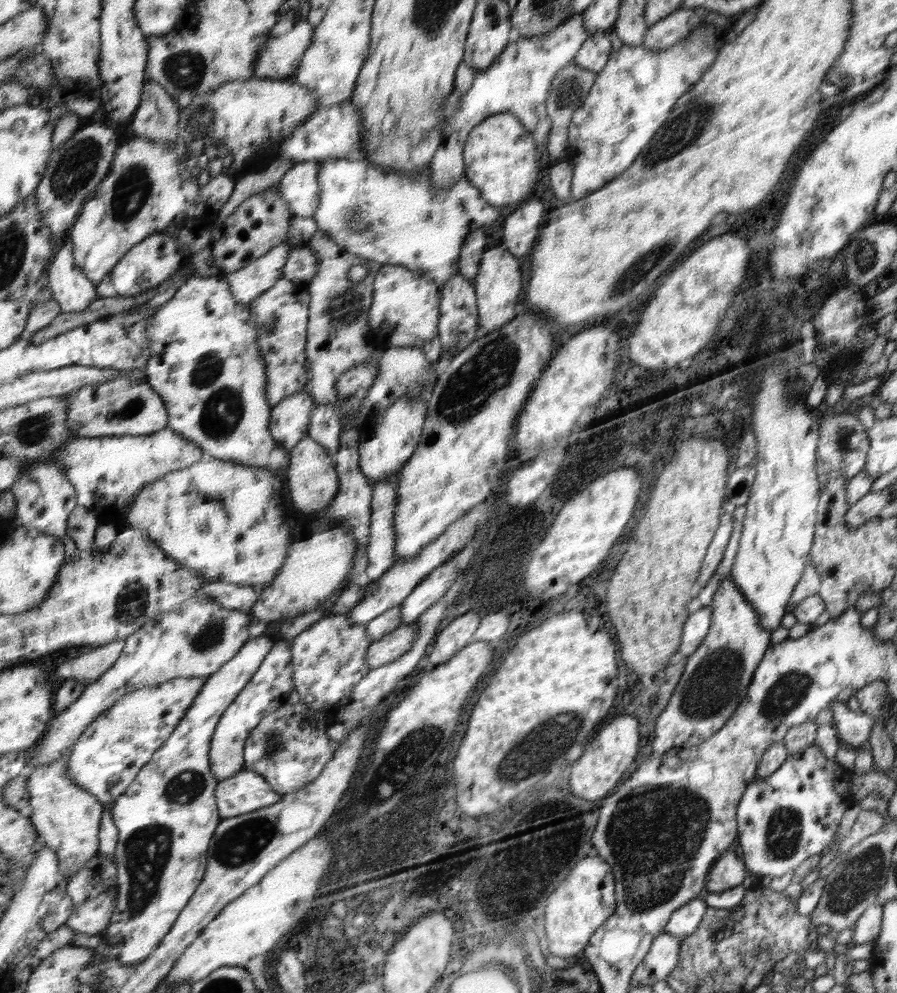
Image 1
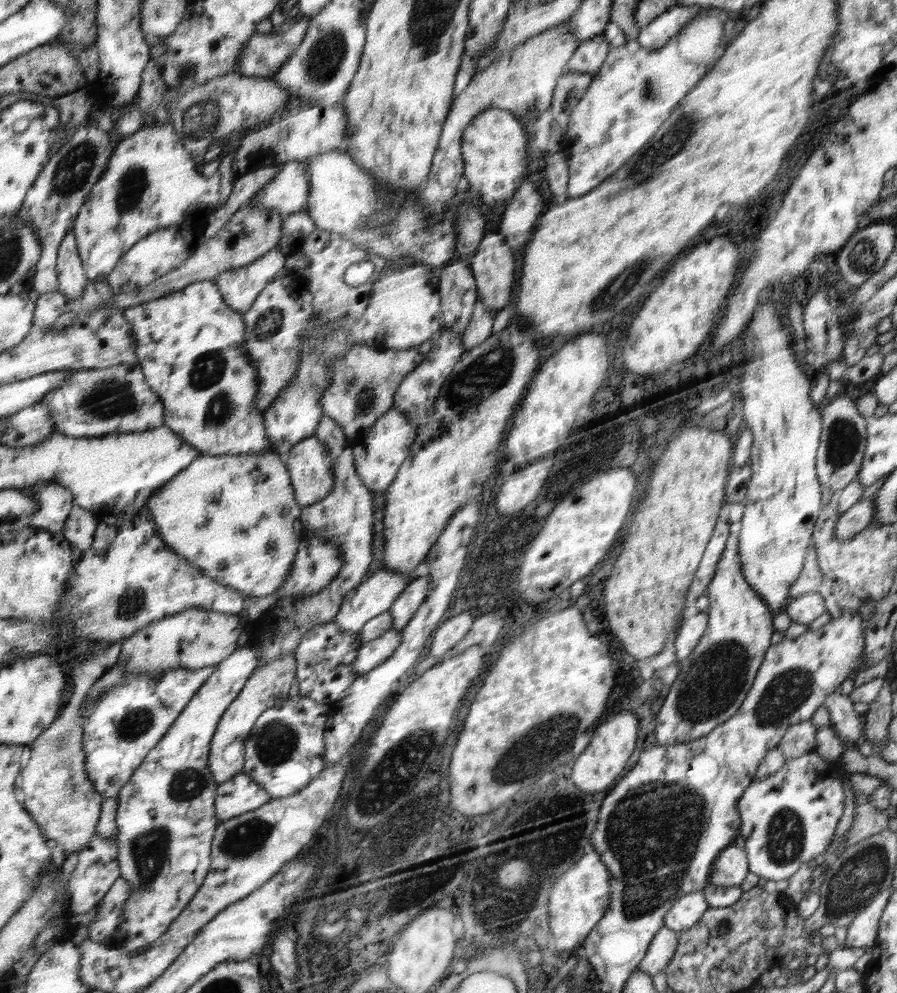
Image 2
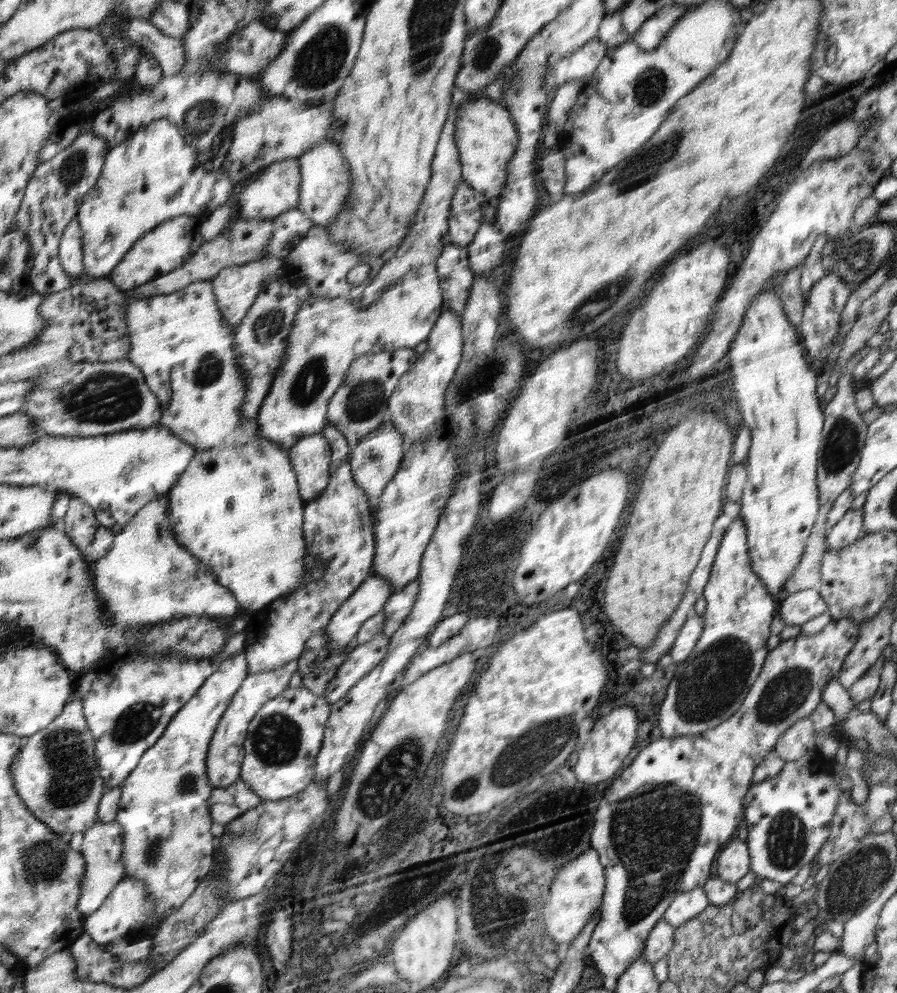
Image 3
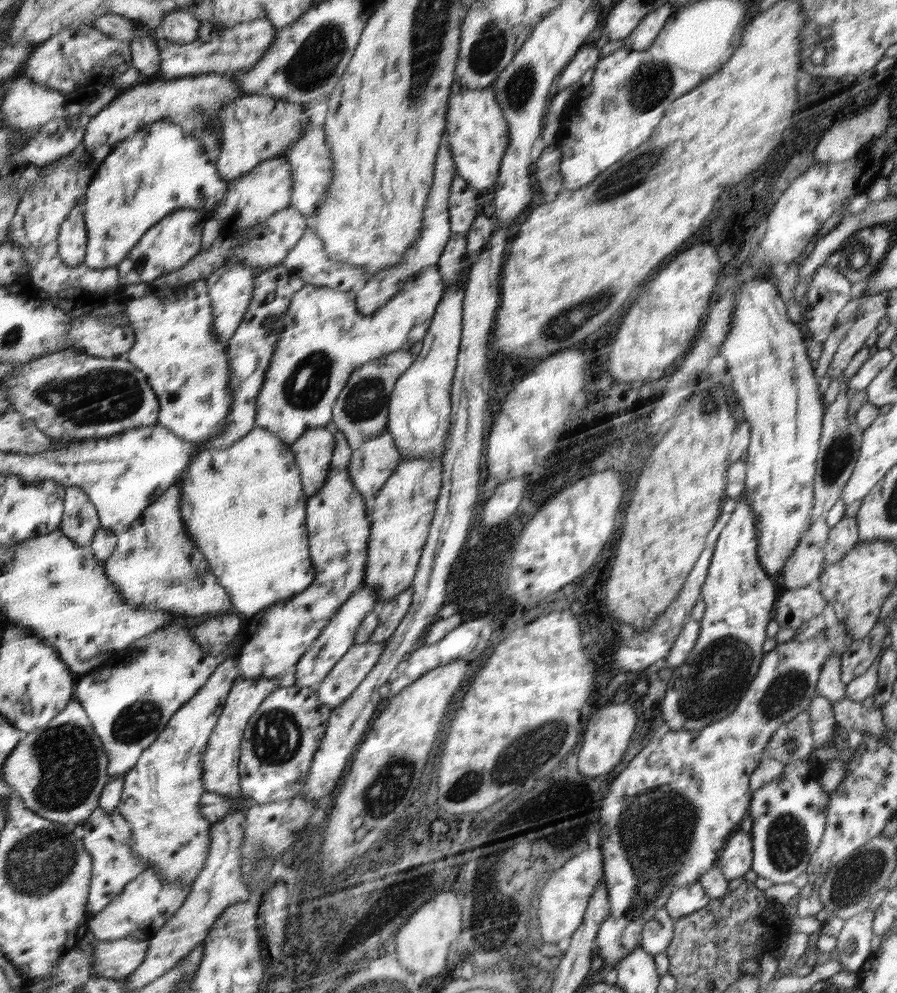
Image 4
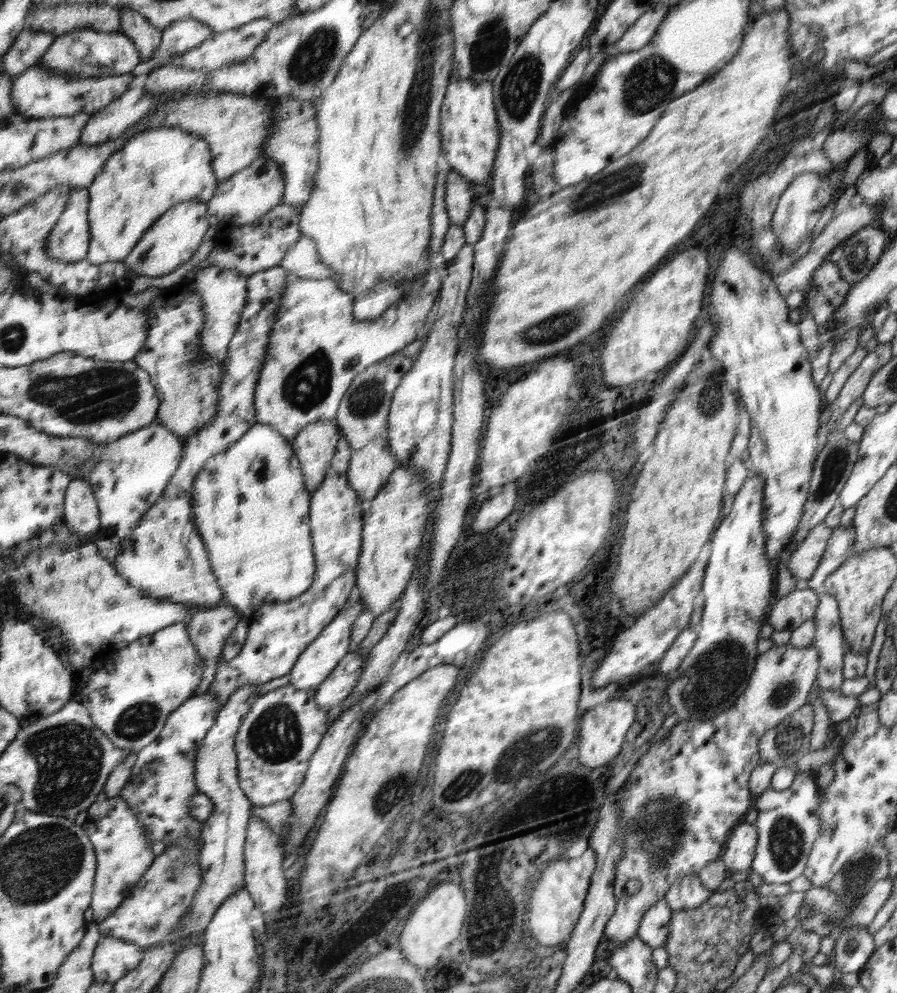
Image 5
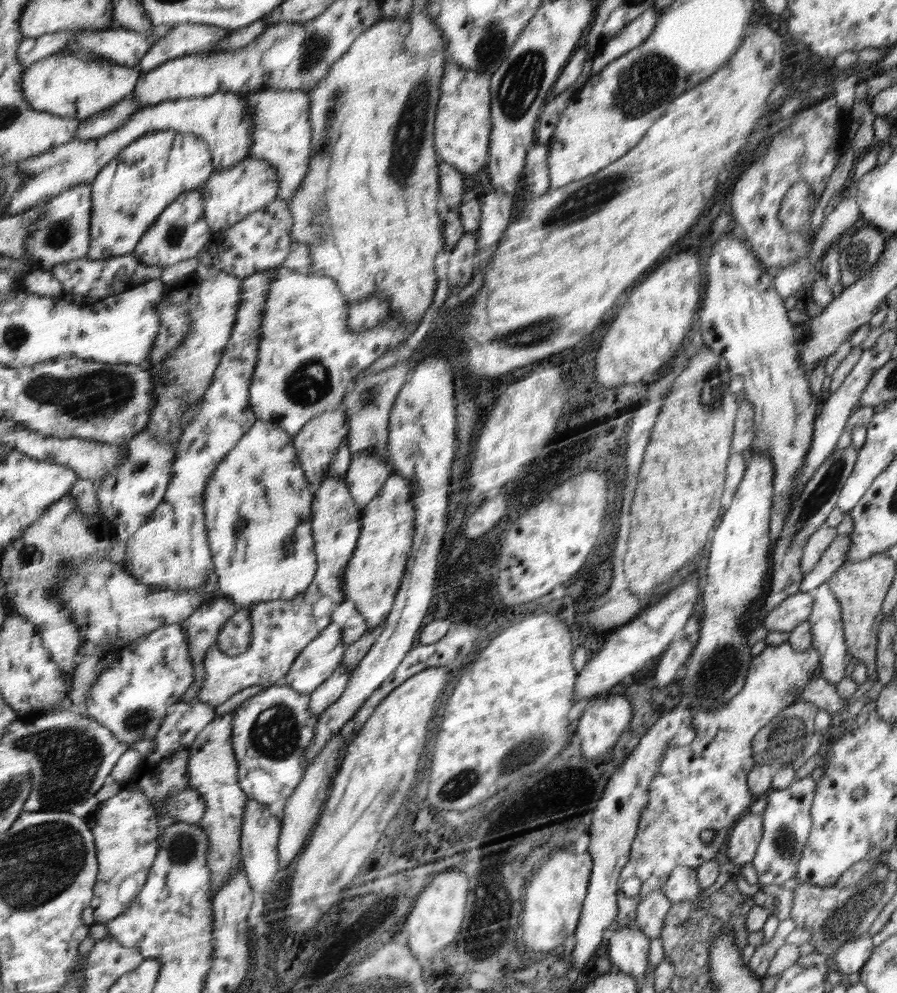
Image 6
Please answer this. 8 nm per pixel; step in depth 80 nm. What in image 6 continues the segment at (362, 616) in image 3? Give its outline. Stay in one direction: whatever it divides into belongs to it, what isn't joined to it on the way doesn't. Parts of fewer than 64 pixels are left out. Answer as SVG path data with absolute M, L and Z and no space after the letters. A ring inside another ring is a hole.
M329 624L292 663L282 683L298 694L309 695L318 690L343 662L348 645L344 644L341 630L343 626Z

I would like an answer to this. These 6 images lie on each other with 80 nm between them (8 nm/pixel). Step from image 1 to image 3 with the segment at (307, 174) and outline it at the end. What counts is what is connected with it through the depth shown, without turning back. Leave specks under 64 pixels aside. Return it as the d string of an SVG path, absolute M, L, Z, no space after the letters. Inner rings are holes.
M286 159L271 164L270 167L261 168L252 177L245 181L242 191L238 195L232 194L235 205L230 211L230 221L235 218L245 219L274 219L282 212L291 208L297 208L300 195L300 183L302 182L302 169L297 159Z

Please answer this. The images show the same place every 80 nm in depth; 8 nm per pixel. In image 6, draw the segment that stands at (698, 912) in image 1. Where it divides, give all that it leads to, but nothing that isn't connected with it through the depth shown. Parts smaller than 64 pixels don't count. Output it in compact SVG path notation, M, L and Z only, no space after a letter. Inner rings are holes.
M677 867L668 877L663 894L671 905L690 902L694 903L702 888L698 886L696 871L691 867Z

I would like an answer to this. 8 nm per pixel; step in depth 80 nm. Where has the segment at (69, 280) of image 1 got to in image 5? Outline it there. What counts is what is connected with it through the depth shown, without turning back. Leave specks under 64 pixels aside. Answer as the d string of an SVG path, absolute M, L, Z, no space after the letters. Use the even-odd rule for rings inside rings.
M88 188L72 190L59 222L47 238L45 249L53 259L61 260L71 267L85 265L90 240L89 204Z

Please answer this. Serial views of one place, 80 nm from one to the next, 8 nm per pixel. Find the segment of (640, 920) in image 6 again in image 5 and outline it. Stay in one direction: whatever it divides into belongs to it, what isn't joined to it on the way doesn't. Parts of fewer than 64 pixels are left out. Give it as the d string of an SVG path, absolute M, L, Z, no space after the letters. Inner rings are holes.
M665 899L658 900L642 917L637 936L652 949L664 947L668 937L671 912Z

